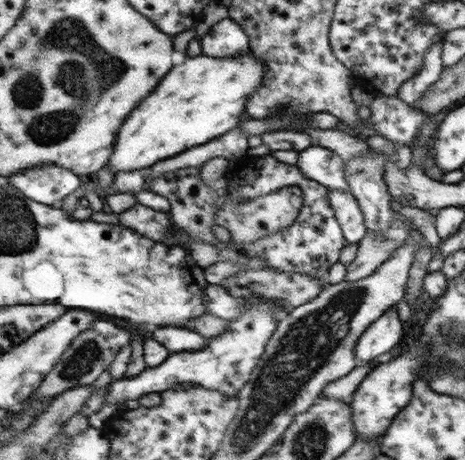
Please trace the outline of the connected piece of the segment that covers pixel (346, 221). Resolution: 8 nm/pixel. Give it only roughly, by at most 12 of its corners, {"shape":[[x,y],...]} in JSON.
{"shape":[[329,191],[334,217],[345,240],[358,243],[367,232],[352,194]]}

